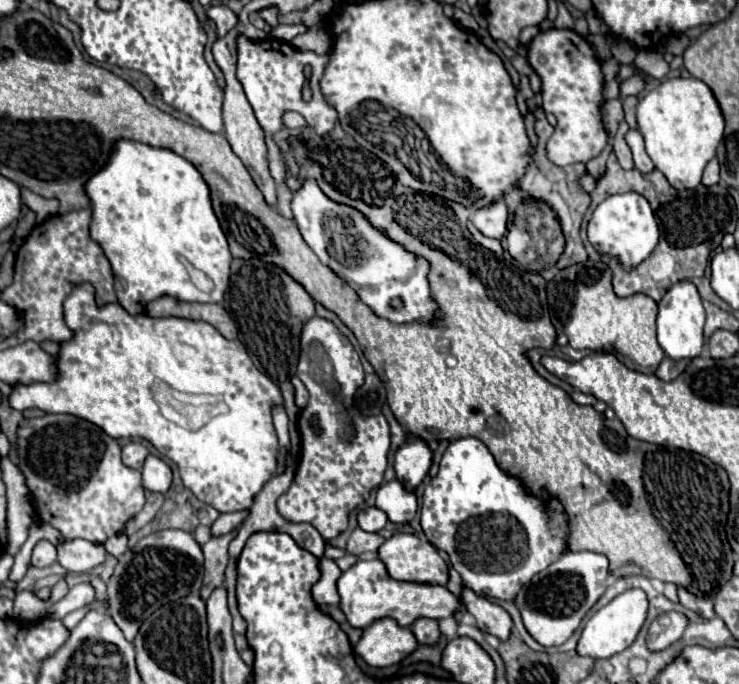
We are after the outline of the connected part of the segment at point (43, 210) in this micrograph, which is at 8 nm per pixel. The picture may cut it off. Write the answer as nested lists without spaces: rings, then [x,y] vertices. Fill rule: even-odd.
[[[25,187],[21,189],[21,199],[23,199],[23,205],[37,215],[35,223],[43,223],[45,219],[57,215],[57,207],[59,207],[57,199],[45,199],[45,197],[41,197]]]

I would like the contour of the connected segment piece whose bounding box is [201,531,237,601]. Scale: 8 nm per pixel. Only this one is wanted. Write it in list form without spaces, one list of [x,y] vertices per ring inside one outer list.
[[[237,531],[221,535],[221,537],[211,537],[201,549],[205,555],[205,575],[203,575],[203,585],[201,585],[201,599],[207,601],[213,589],[223,585],[223,573],[229,563],[227,547],[229,541],[235,537]]]

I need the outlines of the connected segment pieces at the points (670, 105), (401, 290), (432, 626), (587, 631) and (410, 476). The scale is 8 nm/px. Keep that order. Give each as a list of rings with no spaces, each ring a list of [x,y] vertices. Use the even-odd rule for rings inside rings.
[[[695,77],[667,79],[659,87],[649,91],[637,105],[637,125],[639,125],[639,131],[645,139],[645,147],[647,147],[651,161],[667,177],[671,187],[675,187],[679,191],[681,189],[693,189],[701,183],[701,173],[703,173],[705,165],[715,157],[715,149],[717,149],[719,141],[723,139],[721,109],[717,105],[711,89]]]
[[[305,179],[303,187],[293,193],[291,209],[305,243],[315,251],[319,261],[331,267],[337,277],[341,277],[351,289],[355,289],[359,299],[367,307],[371,307],[377,317],[383,317],[397,325],[439,321],[439,305],[431,293],[427,279],[431,263],[425,257],[411,253],[401,243],[389,239],[385,233],[375,229],[369,219],[355,207],[329,199],[315,179]],[[337,239],[341,239],[341,249],[339,245],[335,245]],[[395,297],[403,299],[401,311],[389,309],[389,301]]]
[[[433,619],[415,621],[415,625],[411,625],[411,631],[417,637],[417,641],[423,643],[423,645],[435,645],[439,641],[439,637],[441,637],[439,625]]]
[[[627,589],[625,593],[615,597],[611,603],[601,607],[587,621],[587,625],[581,633],[581,639],[577,643],[577,651],[583,655],[589,655],[593,659],[607,659],[615,653],[621,653],[623,649],[627,649],[637,639],[637,635],[639,635],[639,631],[647,619],[647,609],[649,609],[649,601],[647,601],[645,591]]]
[[[407,439],[407,441],[399,447],[399,451],[395,453],[395,475],[397,475],[399,481],[405,483],[405,489],[407,489],[407,491],[415,491],[415,489],[421,485],[421,481],[423,481],[425,475],[429,473],[429,467],[431,467],[431,451],[429,451],[427,443],[421,441],[421,439],[415,439],[415,441]]]

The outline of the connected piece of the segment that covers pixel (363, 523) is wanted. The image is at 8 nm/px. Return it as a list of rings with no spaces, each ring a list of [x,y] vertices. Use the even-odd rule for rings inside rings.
[[[377,507],[361,509],[357,519],[359,519],[359,527],[363,531],[373,531],[373,533],[381,531],[385,527],[385,523],[387,523],[387,515],[381,509],[377,509]]]

